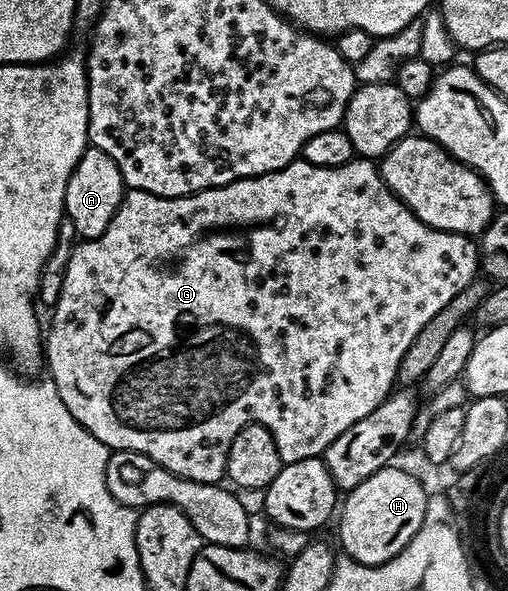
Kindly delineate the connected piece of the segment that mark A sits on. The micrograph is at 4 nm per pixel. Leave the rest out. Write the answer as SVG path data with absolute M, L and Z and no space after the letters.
M88 146L82 157L77 161L73 173L67 182L63 209L66 218L71 219L80 240L96 239L109 229L109 221L118 213L123 203L125 184L113 157L109 153L101 153L101 149Z

